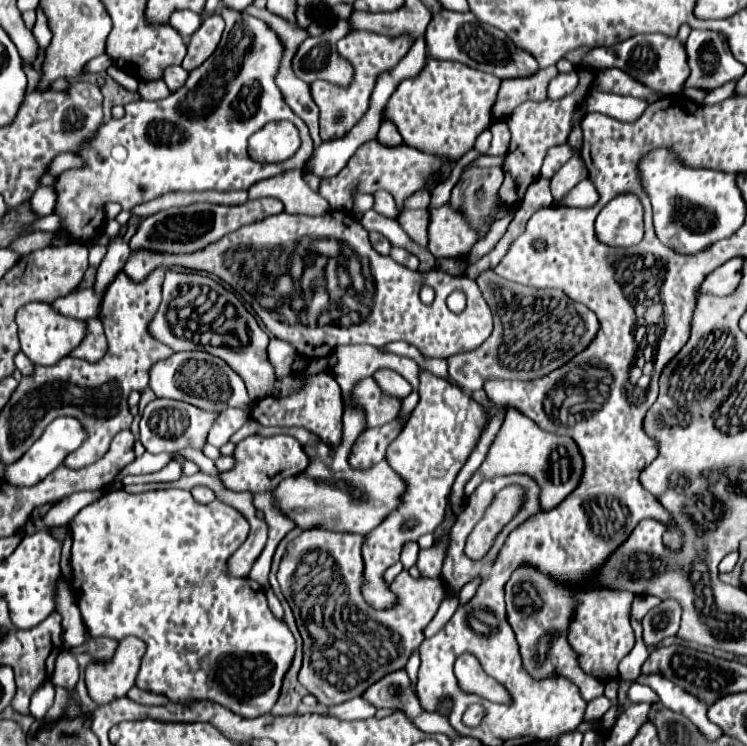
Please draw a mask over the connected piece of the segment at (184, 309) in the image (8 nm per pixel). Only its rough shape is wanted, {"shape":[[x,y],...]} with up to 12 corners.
{"shape":[[166,272],[150,334],[202,350],[272,394],[270,336],[234,292]]}

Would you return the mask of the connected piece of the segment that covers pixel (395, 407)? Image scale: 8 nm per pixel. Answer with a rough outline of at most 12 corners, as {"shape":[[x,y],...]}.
{"shape":[[372,376],[350,400],[366,414],[366,430],[392,422],[402,398],[384,394]]}

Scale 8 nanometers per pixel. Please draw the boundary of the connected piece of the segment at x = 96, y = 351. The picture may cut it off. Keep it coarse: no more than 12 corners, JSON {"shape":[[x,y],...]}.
{"shape":[[98,318],[88,320],[84,342],[72,352],[76,358],[104,356],[106,336]]}

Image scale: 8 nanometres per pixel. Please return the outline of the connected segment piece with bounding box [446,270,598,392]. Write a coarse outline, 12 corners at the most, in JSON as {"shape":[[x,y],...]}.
{"shape":[[492,270],[476,284],[494,330],[446,360],[448,382],[542,378],[598,332],[562,290]]}

